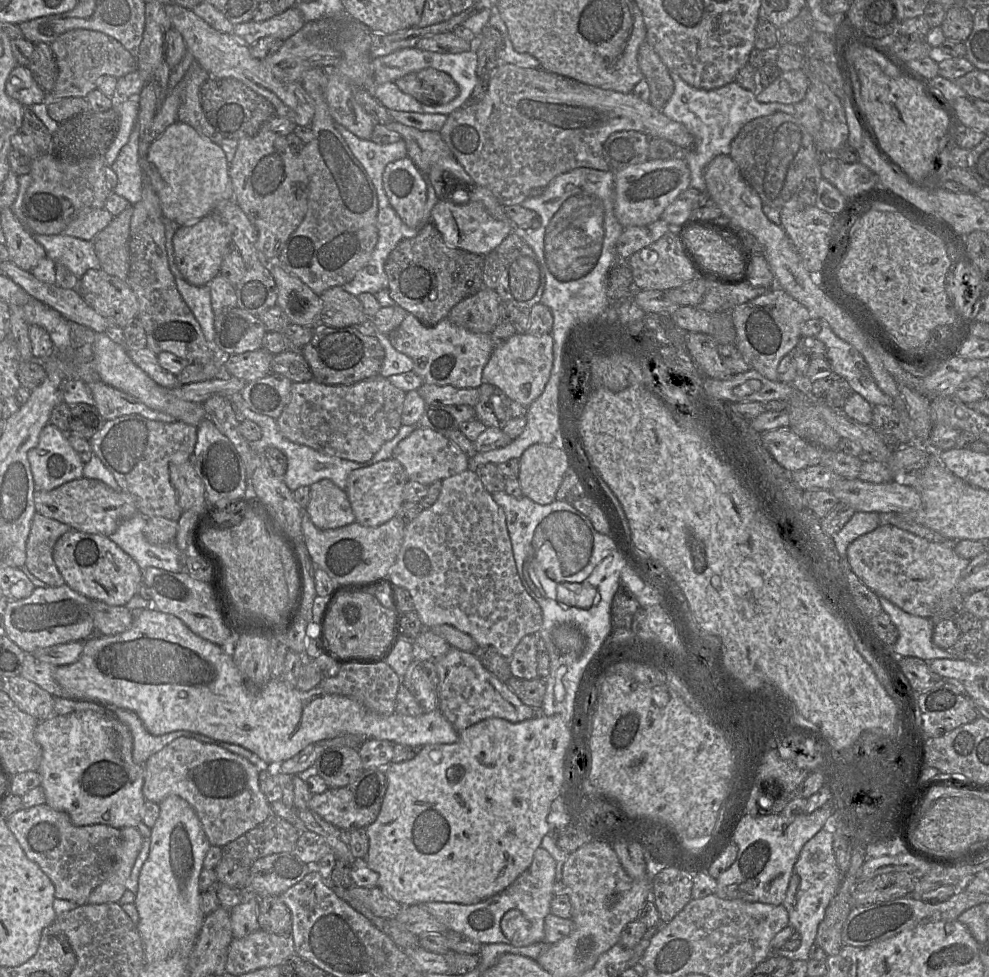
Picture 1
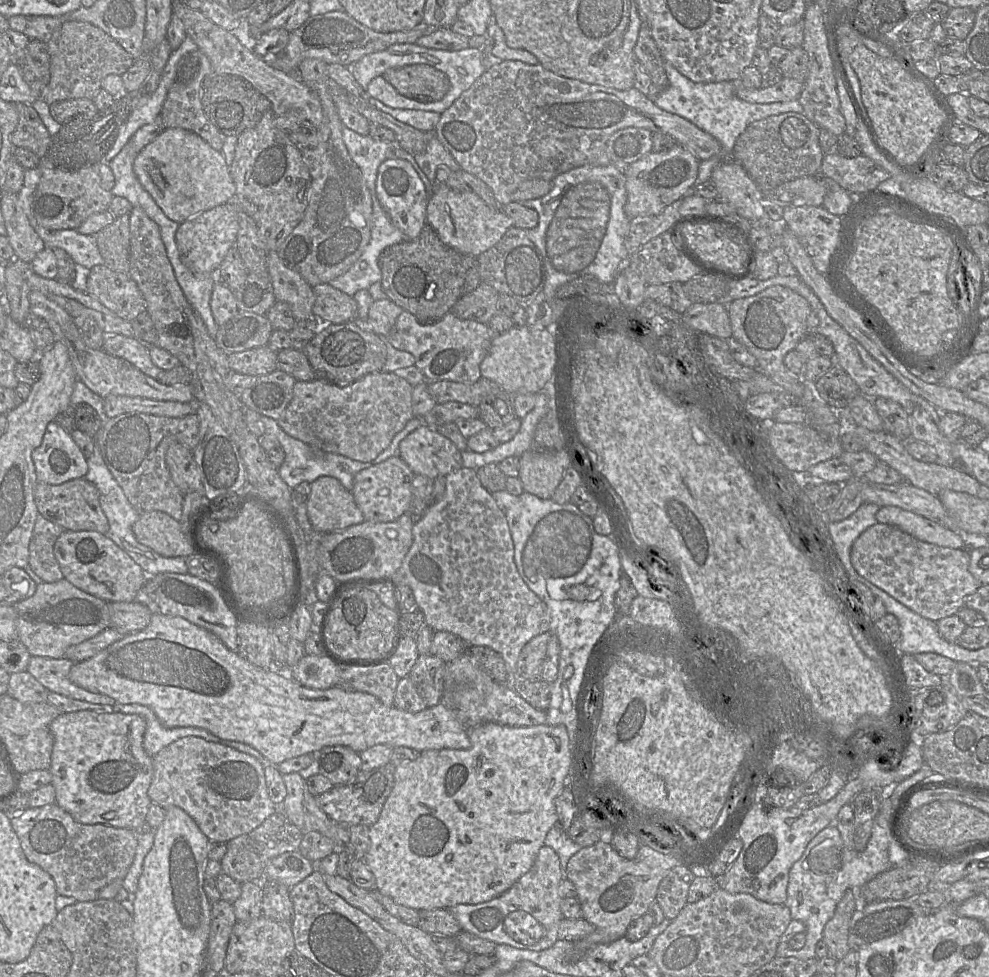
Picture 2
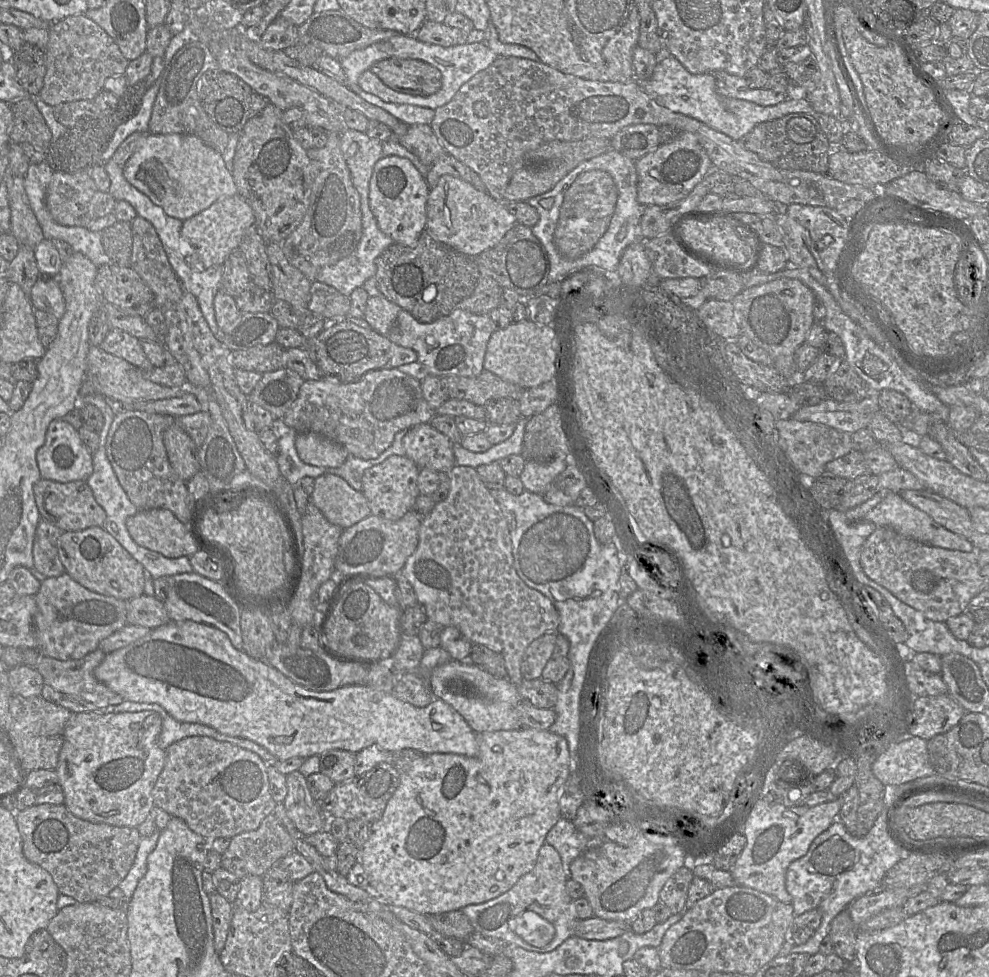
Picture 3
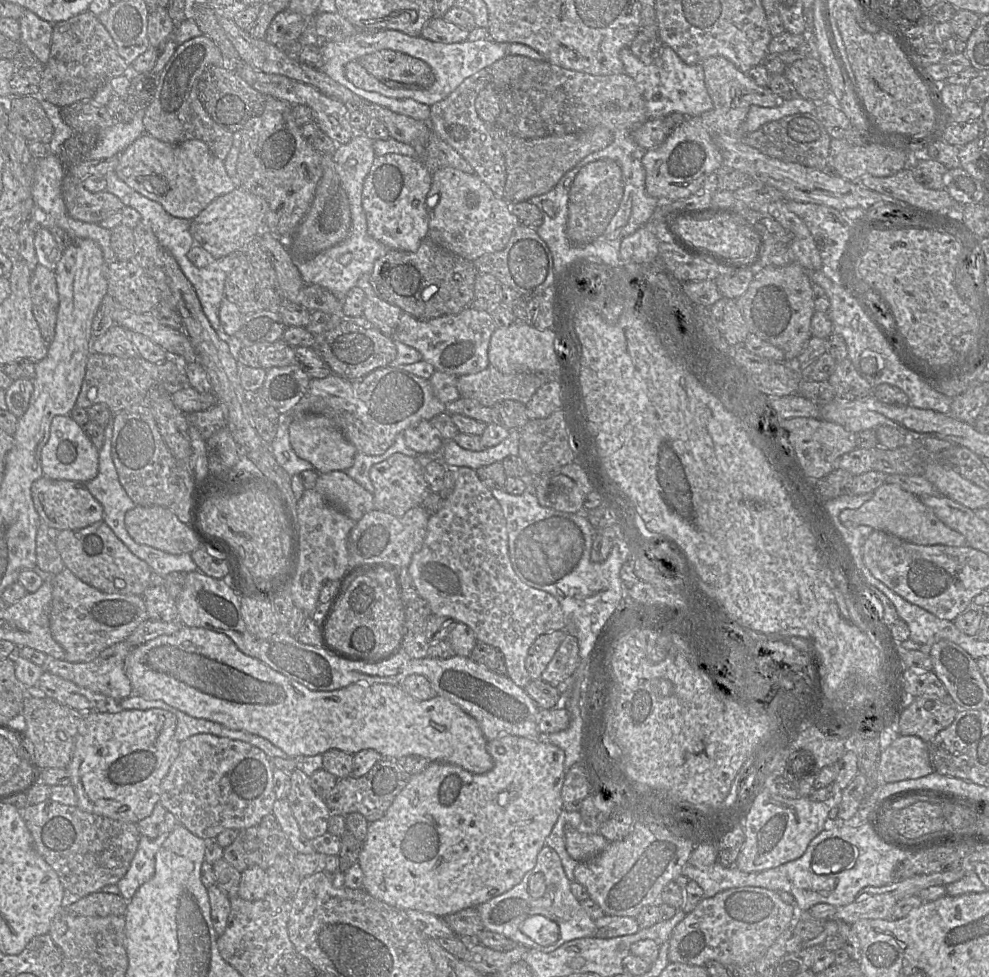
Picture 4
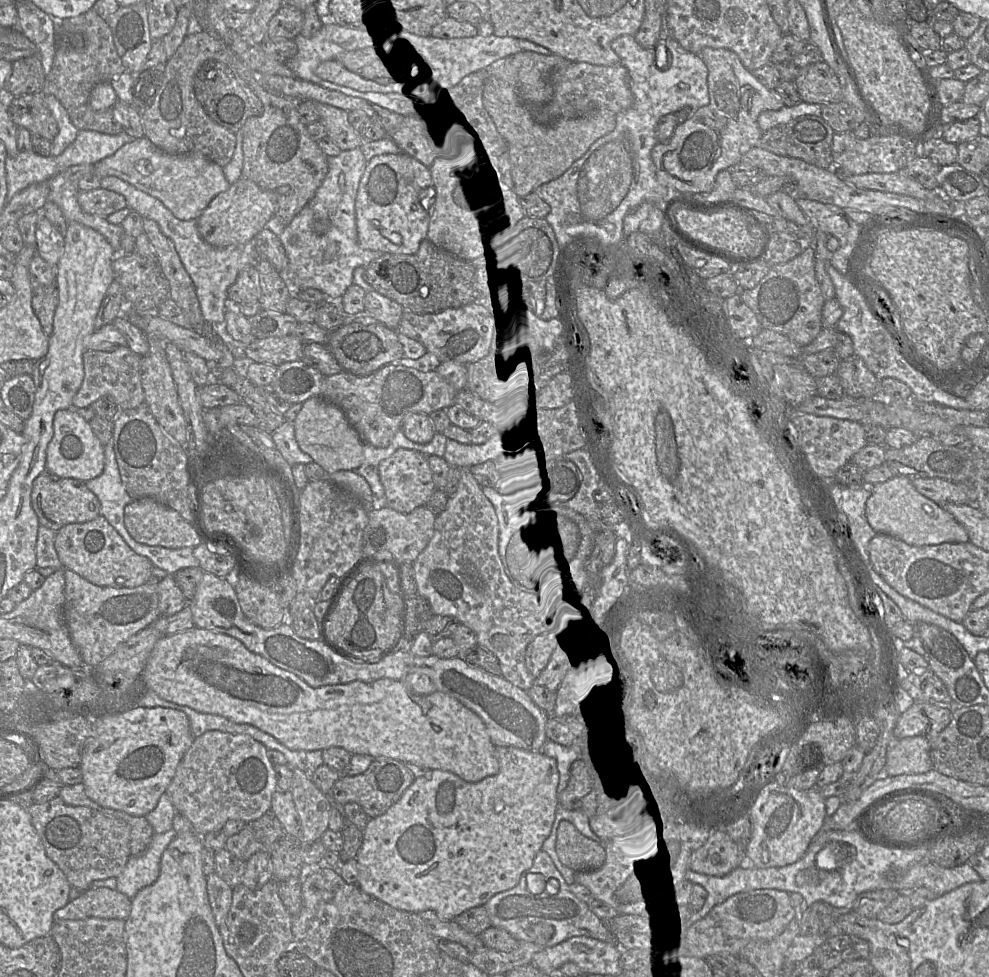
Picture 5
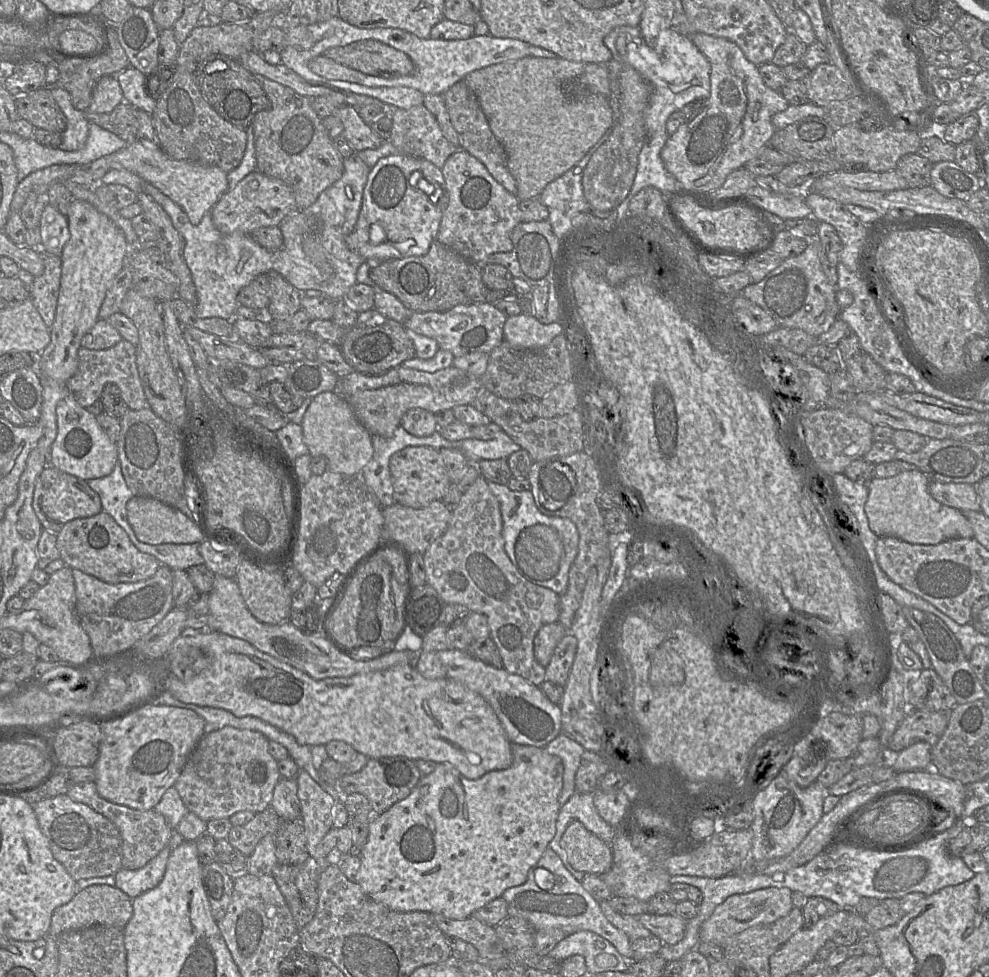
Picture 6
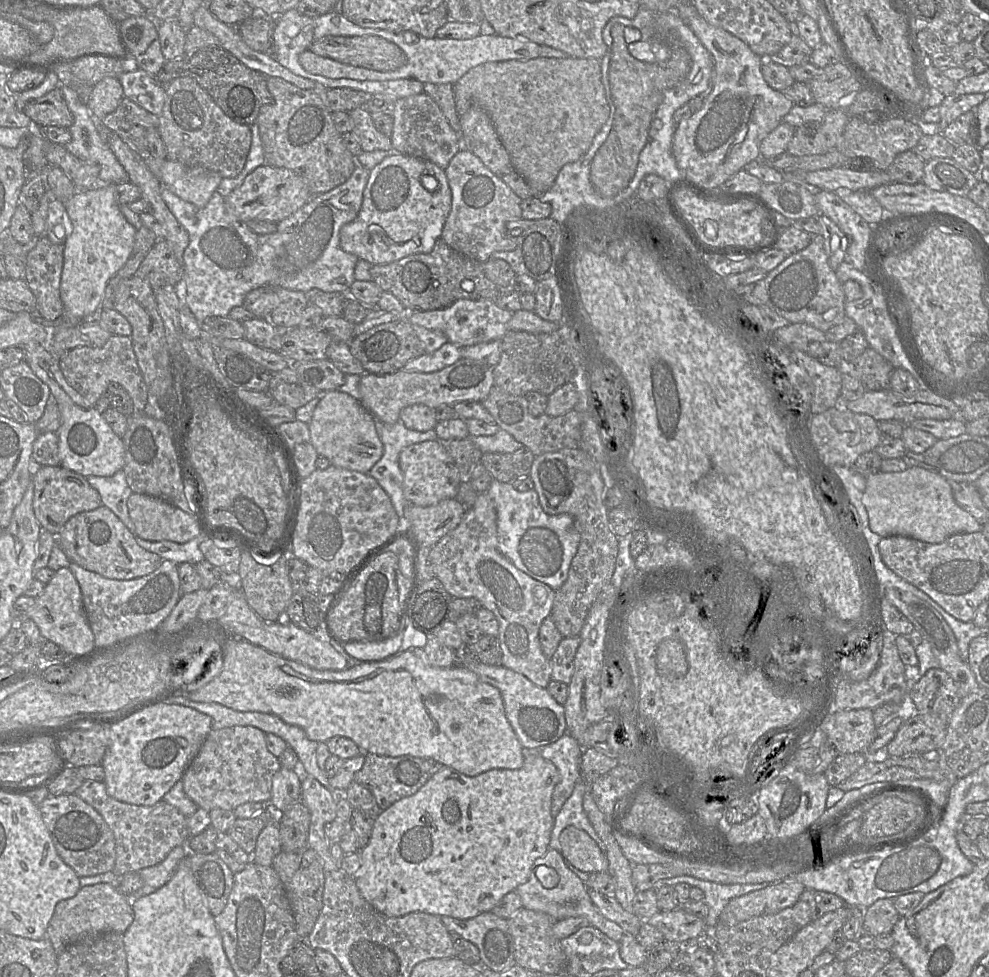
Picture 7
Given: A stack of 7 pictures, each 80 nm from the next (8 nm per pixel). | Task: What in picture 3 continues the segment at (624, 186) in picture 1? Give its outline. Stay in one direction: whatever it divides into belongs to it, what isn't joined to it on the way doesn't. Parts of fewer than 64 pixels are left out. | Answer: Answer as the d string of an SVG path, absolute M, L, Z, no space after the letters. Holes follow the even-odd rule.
M680 132L678 137L667 144L660 144L654 150L635 161L637 172L637 200L644 207L666 205L686 197L693 188L711 171L713 165L697 137L689 132Z

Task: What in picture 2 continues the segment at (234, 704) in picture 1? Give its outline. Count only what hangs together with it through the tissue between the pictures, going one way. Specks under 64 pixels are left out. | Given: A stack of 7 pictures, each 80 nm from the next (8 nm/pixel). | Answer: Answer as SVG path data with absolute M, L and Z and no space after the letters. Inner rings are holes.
M153 613L148 626L139 632L125 635L121 640L113 643L94 657L74 663L69 672L69 679L75 685L92 693L100 693L113 698L119 704L140 704L149 707L166 728L174 727L198 727L203 728L213 735L229 741L238 741L250 745L258 750L273 765L278 765L286 760L299 757L308 753L319 752L326 747L346 746L361 753L375 745L383 744L391 748L408 747L420 752L427 750L456 749L464 750L471 746L468 729L463 727L454 713L444 704L426 708L417 713L410 713L384 705L375 696L365 692L349 692L340 687L332 687L326 690L306 688L288 677L282 670L264 669L257 667L237 652L229 650L222 641L210 631L201 628L181 617L168 617L160 613Z

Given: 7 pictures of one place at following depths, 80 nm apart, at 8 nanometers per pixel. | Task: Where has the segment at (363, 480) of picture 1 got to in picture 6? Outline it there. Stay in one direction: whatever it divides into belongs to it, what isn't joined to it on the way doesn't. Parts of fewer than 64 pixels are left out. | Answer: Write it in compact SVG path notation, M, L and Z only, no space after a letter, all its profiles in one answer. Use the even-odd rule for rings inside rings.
M408 446L397 451L390 457L389 469L395 503L411 508L423 508L433 501L441 500L451 484L439 450L430 446Z

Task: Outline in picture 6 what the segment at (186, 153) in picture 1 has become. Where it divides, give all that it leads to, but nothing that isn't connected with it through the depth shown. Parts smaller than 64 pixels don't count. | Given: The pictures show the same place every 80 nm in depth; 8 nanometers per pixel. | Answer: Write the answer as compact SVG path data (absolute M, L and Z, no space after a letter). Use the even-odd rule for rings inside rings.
M138 140L127 144L117 152L93 161L88 165L87 172L93 181L99 183L101 178L112 169L125 169L137 175L145 183L158 188L183 209L192 225L198 225L204 214L211 211L222 194L228 190L227 173L220 168L172 159L158 145L144 145Z

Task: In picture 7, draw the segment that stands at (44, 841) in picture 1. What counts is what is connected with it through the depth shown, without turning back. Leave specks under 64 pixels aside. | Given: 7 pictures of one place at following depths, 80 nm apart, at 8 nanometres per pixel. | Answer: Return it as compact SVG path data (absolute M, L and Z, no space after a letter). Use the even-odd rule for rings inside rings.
M76 794L49 796L38 806L58 855L79 878L113 871L116 860L114 835L92 806Z

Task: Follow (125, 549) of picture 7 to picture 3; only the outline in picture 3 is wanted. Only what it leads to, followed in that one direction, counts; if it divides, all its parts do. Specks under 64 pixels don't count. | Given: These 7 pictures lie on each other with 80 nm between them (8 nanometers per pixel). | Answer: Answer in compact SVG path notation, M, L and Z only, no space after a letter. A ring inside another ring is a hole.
M104 527L63 532L57 541L57 551L65 572L86 589L124 601L143 595L145 569Z

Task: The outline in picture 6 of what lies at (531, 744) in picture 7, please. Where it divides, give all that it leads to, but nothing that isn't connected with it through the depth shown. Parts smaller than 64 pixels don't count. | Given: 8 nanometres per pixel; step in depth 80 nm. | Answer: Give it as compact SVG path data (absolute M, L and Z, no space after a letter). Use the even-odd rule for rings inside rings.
M447 649L438 651L437 655L446 668L448 678L460 682L470 690L481 695L487 701L496 713L512 743L545 747L561 733L561 707L560 705L552 703L538 686L530 683L519 675L508 672L504 668L496 668L489 665L471 656L467 651Z

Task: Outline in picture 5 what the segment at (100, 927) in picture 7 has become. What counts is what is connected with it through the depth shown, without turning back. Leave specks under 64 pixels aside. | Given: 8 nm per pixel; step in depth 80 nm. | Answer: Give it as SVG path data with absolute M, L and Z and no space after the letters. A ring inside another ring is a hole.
M107 887L89 888L54 913L54 921L86 918L125 920L131 912L131 899Z

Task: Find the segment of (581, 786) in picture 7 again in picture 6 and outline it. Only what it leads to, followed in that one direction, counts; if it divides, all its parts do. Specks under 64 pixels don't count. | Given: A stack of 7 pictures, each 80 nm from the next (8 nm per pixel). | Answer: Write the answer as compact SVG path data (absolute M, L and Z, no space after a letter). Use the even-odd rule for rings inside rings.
M576 792L560 808L556 821L556 832L550 841L549 847L561 858L563 864L569 864L566 852L560 845L560 840L567 826L573 821L580 821L587 830L595 834L598 838L611 845L616 835L616 828L610 826L599 815L592 793Z

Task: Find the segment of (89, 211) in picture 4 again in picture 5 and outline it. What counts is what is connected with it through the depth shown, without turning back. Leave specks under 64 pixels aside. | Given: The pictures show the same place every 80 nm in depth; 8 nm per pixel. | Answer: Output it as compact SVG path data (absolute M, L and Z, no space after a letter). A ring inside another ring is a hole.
M101 187L89 191L79 190L77 201L83 212L102 218L107 218L127 206L124 196Z

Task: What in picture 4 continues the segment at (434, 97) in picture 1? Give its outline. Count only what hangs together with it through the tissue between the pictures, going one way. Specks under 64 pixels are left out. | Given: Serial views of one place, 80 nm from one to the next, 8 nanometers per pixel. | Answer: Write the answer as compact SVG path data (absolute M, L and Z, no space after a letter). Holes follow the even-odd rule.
M383 49L357 61L370 75L392 88L421 90L435 81L427 63L399 51Z

